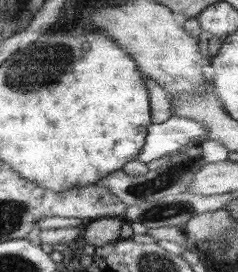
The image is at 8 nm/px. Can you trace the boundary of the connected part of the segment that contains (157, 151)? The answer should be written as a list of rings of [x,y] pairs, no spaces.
[[[173,116],[167,122],[149,124],[145,147],[139,154],[141,162],[153,162],[167,154],[179,153],[183,146],[207,137],[209,129],[189,117]]]

